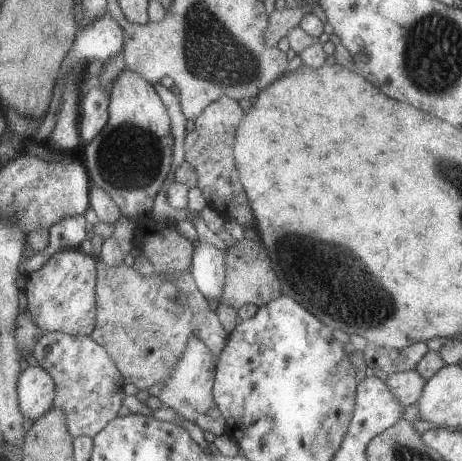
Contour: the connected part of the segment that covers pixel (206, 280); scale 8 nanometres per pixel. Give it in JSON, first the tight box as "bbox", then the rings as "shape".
{"bbox":[189,240,225,301],"shape":[[[204,240],[194,241],[189,273],[206,300],[219,301],[225,281],[224,255]]]}

